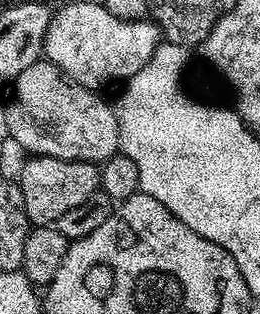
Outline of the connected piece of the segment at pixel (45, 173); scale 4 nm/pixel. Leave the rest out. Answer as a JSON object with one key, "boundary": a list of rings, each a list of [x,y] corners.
{"boundary":[[[31,156],[22,165],[20,184],[24,195],[24,211],[31,226],[54,225],[72,207],[84,203],[88,195],[99,192],[102,174],[93,161],[69,161],[55,157]]]}

